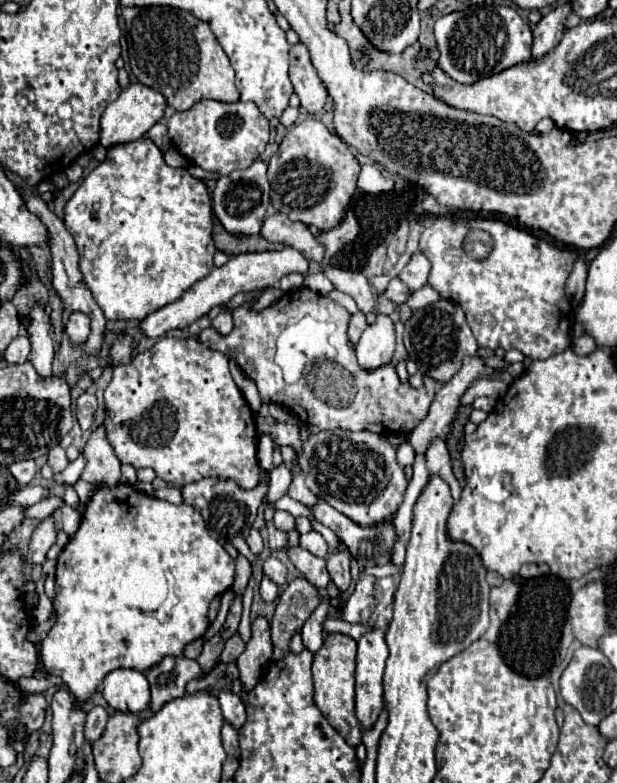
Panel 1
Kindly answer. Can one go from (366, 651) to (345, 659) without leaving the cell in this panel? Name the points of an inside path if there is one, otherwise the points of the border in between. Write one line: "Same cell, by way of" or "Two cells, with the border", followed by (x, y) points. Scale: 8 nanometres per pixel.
Two cells, with the border (357, 642), (355, 672), (355, 710), (357, 720), (360, 722), (360, 727), (362, 727), (363, 731)

